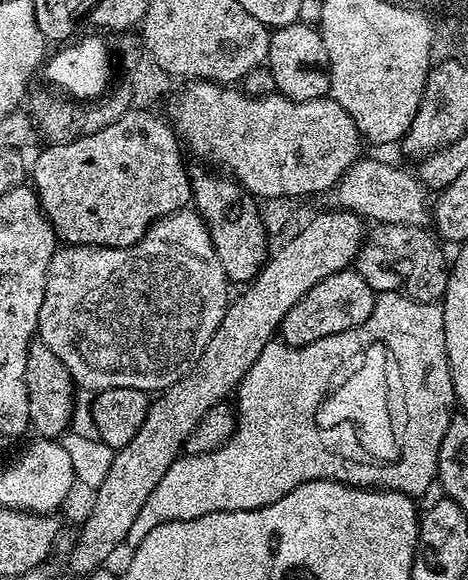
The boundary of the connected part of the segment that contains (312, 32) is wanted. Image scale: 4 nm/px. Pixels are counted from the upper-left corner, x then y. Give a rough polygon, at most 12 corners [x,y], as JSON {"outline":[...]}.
{"outline":[[300,21],[269,37],[276,90],[324,99],[329,54],[320,30]]}

